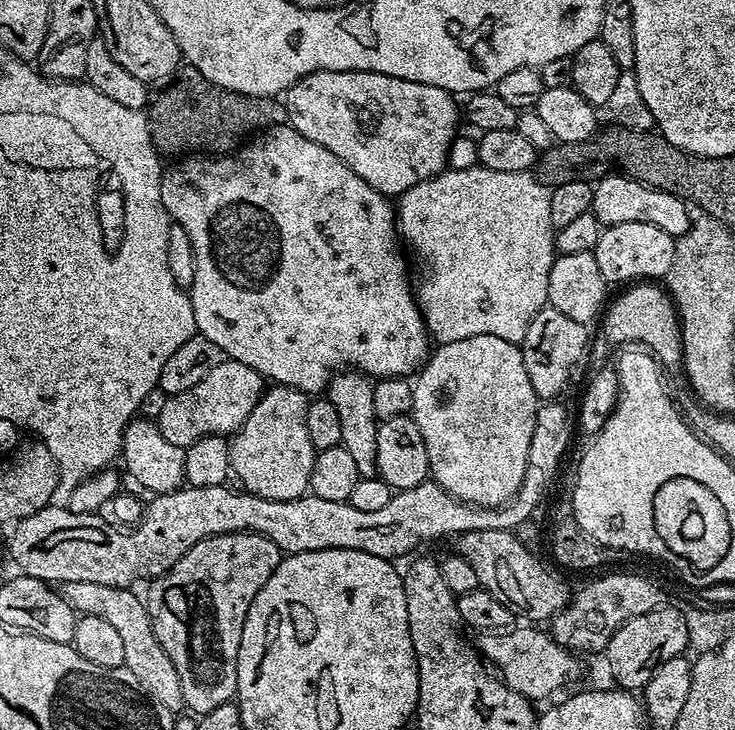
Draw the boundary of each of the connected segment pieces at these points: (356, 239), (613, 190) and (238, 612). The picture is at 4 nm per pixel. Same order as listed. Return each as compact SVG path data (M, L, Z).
M285 122L263 134L253 135L231 154L220 154L215 158L184 158L173 164L176 164L173 168L165 167L162 172L162 206L166 206L169 217L186 230L194 250L194 282L190 295L196 331L210 338L214 346L224 351L227 359L242 362L242 366L250 366L250 370L258 370L258 374L273 385L296 388L305 394L323 393L333 376L345 370L355 370L373 378L408 378L427 361L430 337L424 327L420 305L416 303L413 281L408 281L408 264L400 253L402 244L398 239L393 201L358 178L338 154L330 154L330 150L318 146L318 142L310 142L310 138L298 134L298 130Z
M609 174L595 181L592 189L592 213L604 228L618 226L618 222L650 222L658 230L666 230L673 238L686 234L692 224L693 213L688 213L689 205L674 194L666 194L657 188L646 186L628 176Z
M227 532L198 542L173 568L164 575L155 577L147 585L146 603L154 634L158 642L162 642L162 650L170 654L170 662L174 662L174 670L178 674L189 713L209 712L214 710L214 706L222 706L235 697L242 626L258 590L266 586L270 574L274 574L281 559L280 548L274 546L270 538L261 536L258 532Z

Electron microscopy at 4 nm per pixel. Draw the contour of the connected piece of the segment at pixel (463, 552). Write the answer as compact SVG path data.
M474 530L461 532L455 537L455 555L466 558L474 574L478 574L481 588L485 588L494 598L498 598L509 608L529 616L529 621L551 621L557 612L561 612L570 599L570 588L567 588L552 572L544 569L542 561L536 557L533 549L522 546L512 530Z

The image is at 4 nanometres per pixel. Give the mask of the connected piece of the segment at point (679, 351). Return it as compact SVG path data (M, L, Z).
M636 282L631 286L625 287L621 291L625 292L616 301L613 299L603 313L604 336L612 344L624 344L620 346L643 346L656 357L657 361L665 369L679 369L684 363L684 343L680 337L680 317L676 315L676 305L672 303L672 297L668 295L663 287L655 288L656 286L652 282Z

